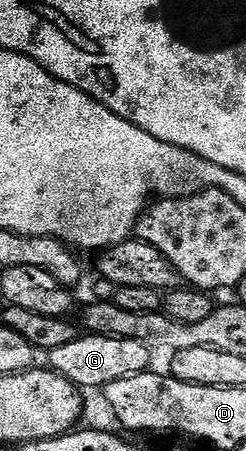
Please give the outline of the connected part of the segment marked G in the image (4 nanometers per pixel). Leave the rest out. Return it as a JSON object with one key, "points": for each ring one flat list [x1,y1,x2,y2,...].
{"points":[[82,333,77,339,68,341,68,345,60,345,60,349,48,352,48,359,49,366,68,381,72,381,75,387,105,389,112,381,120,381,124,377,151,370,150,355,152,356,152,348,135,339]]}

